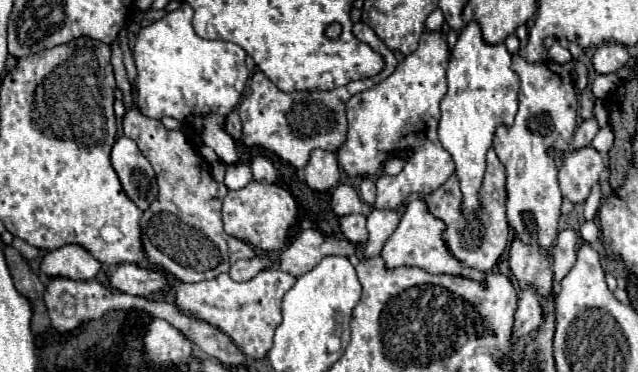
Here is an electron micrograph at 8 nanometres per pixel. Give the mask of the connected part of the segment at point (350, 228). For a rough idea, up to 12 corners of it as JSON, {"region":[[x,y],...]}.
{"region":[[363,214],[339,218],[341,232],[347,240],[365,246],[367,228]]}

